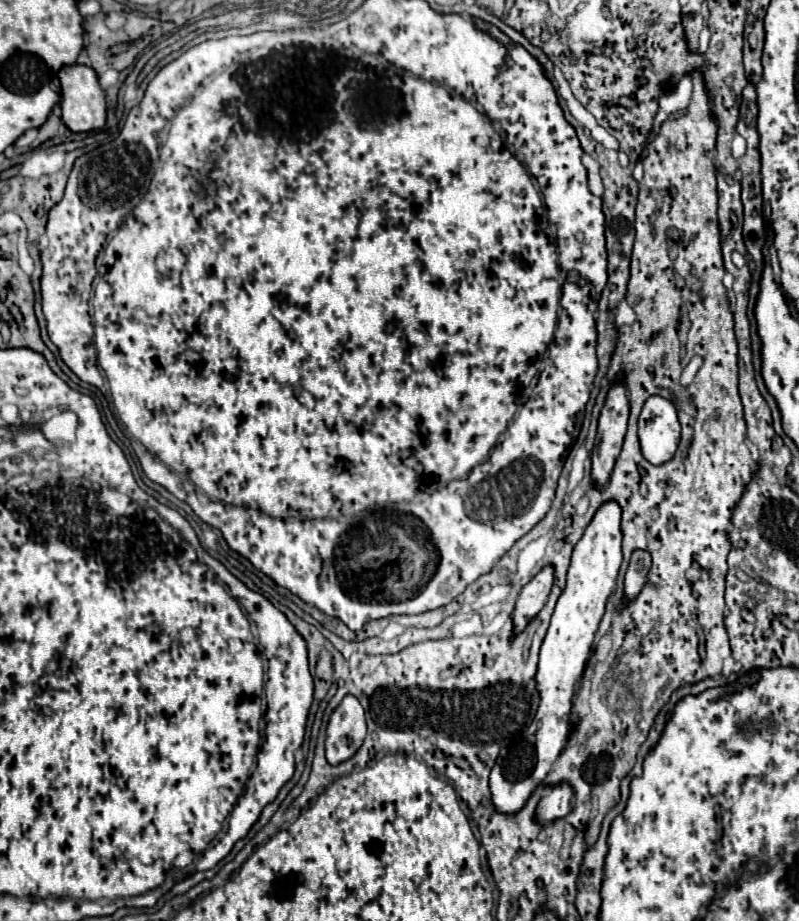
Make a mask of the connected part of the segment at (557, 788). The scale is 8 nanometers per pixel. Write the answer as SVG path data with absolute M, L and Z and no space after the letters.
M569 782L553 784L549 794L543 796L537 804L537 810L535 810L537 824L547 826L559 818L565 818L573 808L573 798L575 798L575 790Z

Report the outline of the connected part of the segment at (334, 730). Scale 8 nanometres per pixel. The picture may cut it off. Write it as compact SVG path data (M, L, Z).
M347 694L329 718L327 738L325 738L327 762L341 764L349 760L363 744L365 732L367 724L363 708L355 696Z

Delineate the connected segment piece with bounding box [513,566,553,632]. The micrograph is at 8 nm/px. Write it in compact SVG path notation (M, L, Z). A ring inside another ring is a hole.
M545 566L529 584L523 586L513 612L513 622L517 632L521 632L529 624L529 620L537 616L537 612L543 608L543 604L547 602L551 584L553 584L553 570L551 566Z

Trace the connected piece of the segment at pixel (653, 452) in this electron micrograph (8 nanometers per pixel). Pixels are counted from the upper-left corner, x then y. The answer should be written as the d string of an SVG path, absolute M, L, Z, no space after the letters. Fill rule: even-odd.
M661 396L647 398L639 416L639 440L645 460L663 464L675 456L681 438L681 426L675 404Z

